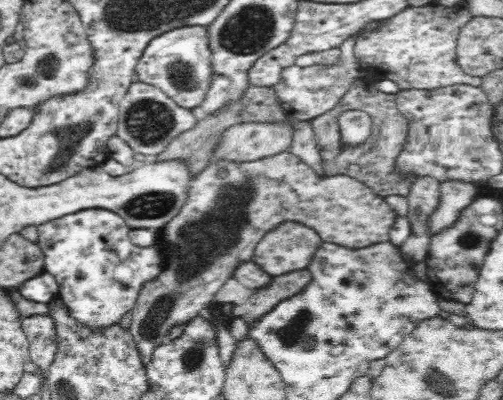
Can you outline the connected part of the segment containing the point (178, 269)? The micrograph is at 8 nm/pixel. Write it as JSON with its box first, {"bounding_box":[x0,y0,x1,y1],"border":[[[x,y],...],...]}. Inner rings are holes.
{"bounding_box":[129,151,397,367],"border":[[[290,151],[239,163],[231,160],[209,163],[199,175],[192,178],[180,212],[161,229],[165,245],[165,269],[155,279],[144,283],[131,311],[129,331],[136,341],[144,367],[153,359],[155,349],[169,341],[167,335],[173,327],[184,326],[189,320],[202,315],[204,307],[215,301],[219,287],[233,277],[237,265],[252,259],[256,245],[273,227],[283,222],[299,222],[315,229],[325,242],[359,250],[390,241],[389,230],[397,215],[382,196],[360,180],[348,175],[320,176]]]}

